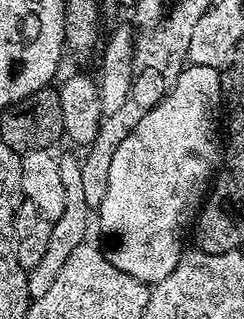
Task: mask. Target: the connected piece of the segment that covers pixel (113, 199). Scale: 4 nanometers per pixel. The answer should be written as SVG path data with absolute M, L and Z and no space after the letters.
M188 64L152 109L132 128L132 133L112 148L106 198L98 215L100 228L108 235L106 255L118 270L155 286L178 266L185 251L184 231L195 221L222 164L222 72L214 66Z

